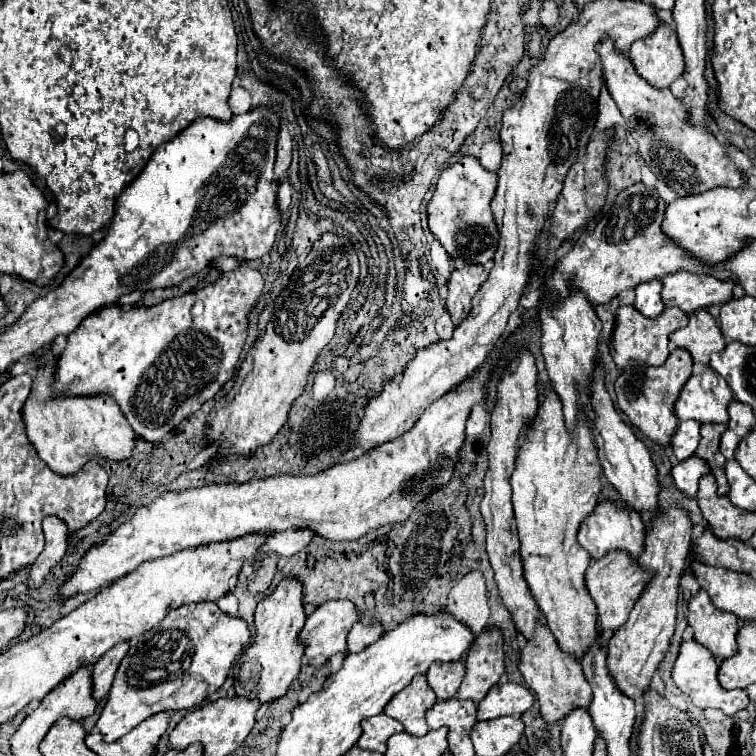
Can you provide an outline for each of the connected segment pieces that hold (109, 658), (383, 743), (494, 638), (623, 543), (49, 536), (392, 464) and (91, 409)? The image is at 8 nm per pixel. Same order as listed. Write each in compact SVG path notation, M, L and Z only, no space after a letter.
M119 643L117 647L109 649L101 659L97 659L97 663L93 665L93 687L91 687L91 695L93 699L99 703L111 689L111 683L113 683L113 677L115 677L115 671L121 663L121 659L125 657L129 649L129 643Z
M385 713L373 715L363 721L363 735L357 741L357 747L383 753L387 749L387 739L401 731L403 731L403 725L399 721L395 721L393 717L389 717Z
M491 627L475 637L465 657L465 677L457 697L479 703L503 673L503 635L497 627Z
M601 501L597 503L595 511L581 521L579 525L579 545L589 551L589 555L593 559L601 559L607 551L613 551L613 549L627 549L633 557L639 557L641 551L643 551L643 539L645 539L645 525L639 517L637 511L629 509L627 505L625 507L619 507L617 503L613 501Z
M57 517L43 519L43 533L45 533L45 549L29 569L29 577L25 581L29 589L39 589L43 585L49 571L61 561L61 557L69 547L69 531L65 523L61 523Z
M481 369L475 379L467 379L457 391L437 399L405 435L357 459L337 463L329 471L307 477L271 475L245 483L219 483L161 493L161 497L141 507L131 521L111 533L103 545L91 547L73 577L61 587L61 593L65 597L91 595L145 561L213 541L231 541L255 533L273 535L285 529L311 529L323 539L355 541L371 529L401 523L421 499L449 483L465 441L465 421L471 407L485 401L487 381L489 371Z
M49 349L37 357L39 367L33 373L33 391L25 403L23 419L27 423L27 437L37 449L39 457L59 475L75 475L93 457L103 461L129 459L135 447L135 431L121 415L117 403L109 395L97 397L63 397L57 399L51 393L57 359Z

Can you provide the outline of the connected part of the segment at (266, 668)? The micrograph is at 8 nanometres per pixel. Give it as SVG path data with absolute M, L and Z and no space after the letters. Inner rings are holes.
M285 579L281 581L271 595L259 601L255 609L255 637L253 643L243 651L243 655L237 659L237 663L257 659L263 667L261 679L254 687L251 695L259 699L259 703L271 703L283 697L293 683L293 679L299 675L303 649L297 643L297 635L305 623L305 611L303 611L303 587L297 579Z

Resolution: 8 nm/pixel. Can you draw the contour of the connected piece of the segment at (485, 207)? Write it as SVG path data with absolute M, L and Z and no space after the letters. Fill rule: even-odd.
M463 155L457 163L443 169L435 185L435 193L427 203L427 219L429 231L439 239L439 243L453 259L481 265L493 259L497 251L499 231L489 203L495 189L497 175L493 175L493 171L483 169L473 155Z

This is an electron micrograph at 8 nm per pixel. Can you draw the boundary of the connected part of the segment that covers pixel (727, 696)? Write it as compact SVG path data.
M683 641L681 643L681 651L679 651L679 657L673 667L673 681L677 683L677 687L683 693L689 695L693 705L701 707L701 709L715 707L715 709L721 709L725 715L735 715L737 711L747 709L747 705L751 703L749 695L743 689L727 691L717 683L717 663L715 663L713 655L705 647L701 647L697 641Z

